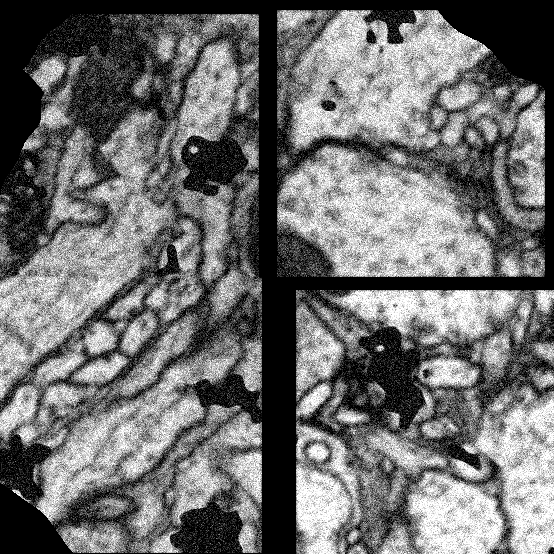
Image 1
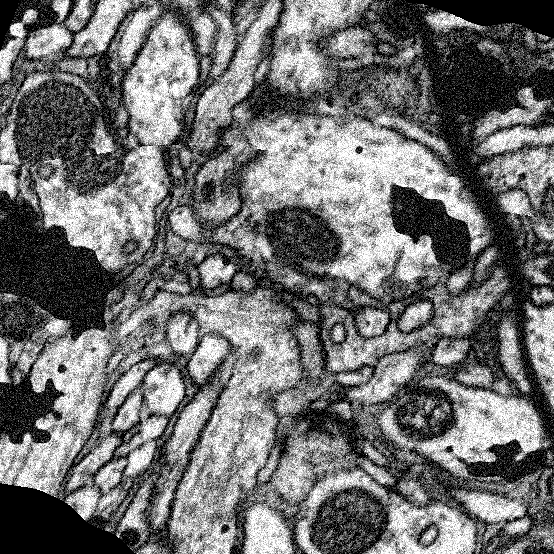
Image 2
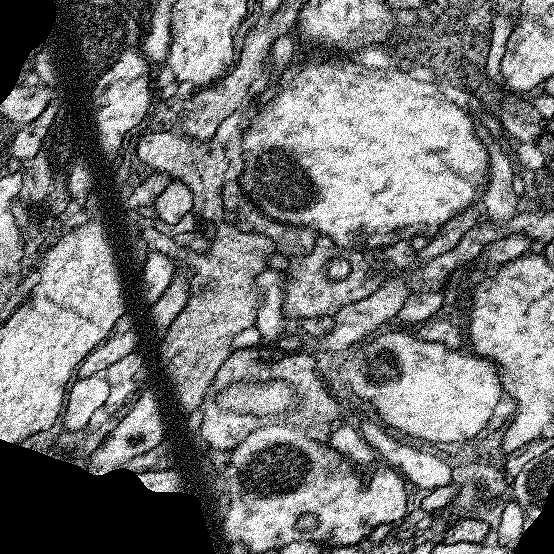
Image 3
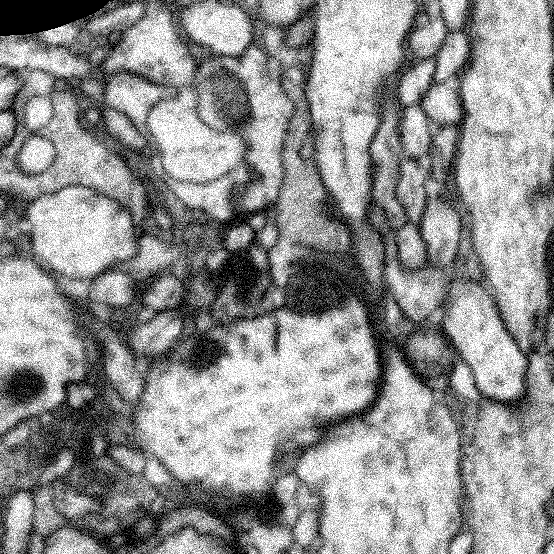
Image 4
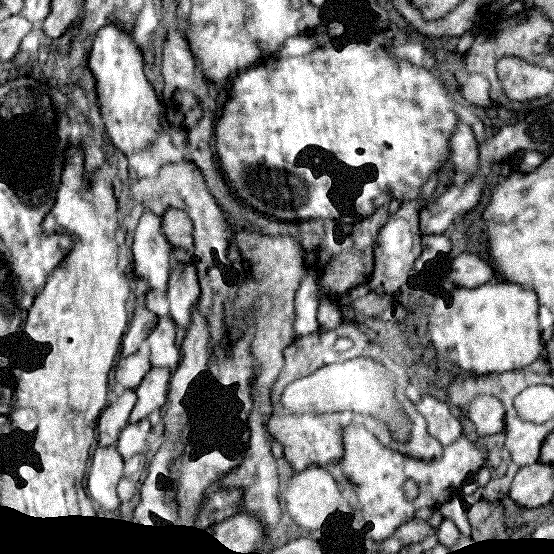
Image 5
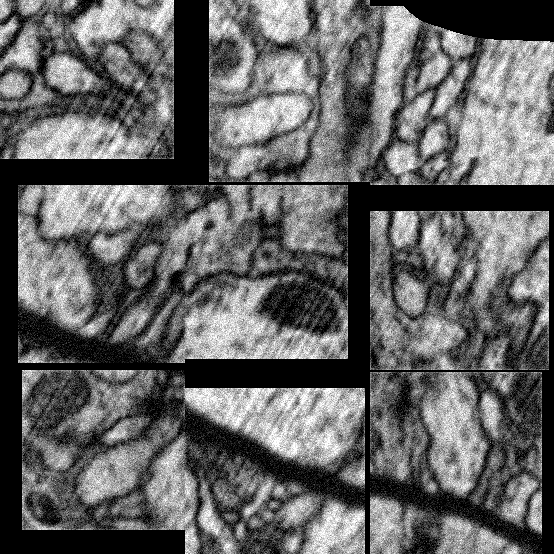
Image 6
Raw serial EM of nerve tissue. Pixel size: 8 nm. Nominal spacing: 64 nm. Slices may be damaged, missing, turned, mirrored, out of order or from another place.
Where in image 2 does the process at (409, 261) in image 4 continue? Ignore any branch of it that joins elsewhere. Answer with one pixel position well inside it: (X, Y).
(215, 270)

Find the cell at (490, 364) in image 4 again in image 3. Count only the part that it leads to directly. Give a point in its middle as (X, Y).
(214, 3)

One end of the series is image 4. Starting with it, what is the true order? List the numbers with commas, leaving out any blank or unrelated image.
4, 1, 5, 6, 3, 2

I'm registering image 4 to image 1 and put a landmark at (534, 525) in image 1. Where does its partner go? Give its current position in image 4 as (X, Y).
(25, 283)

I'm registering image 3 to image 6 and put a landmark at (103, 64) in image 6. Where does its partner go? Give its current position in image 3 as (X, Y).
(381, 470)

